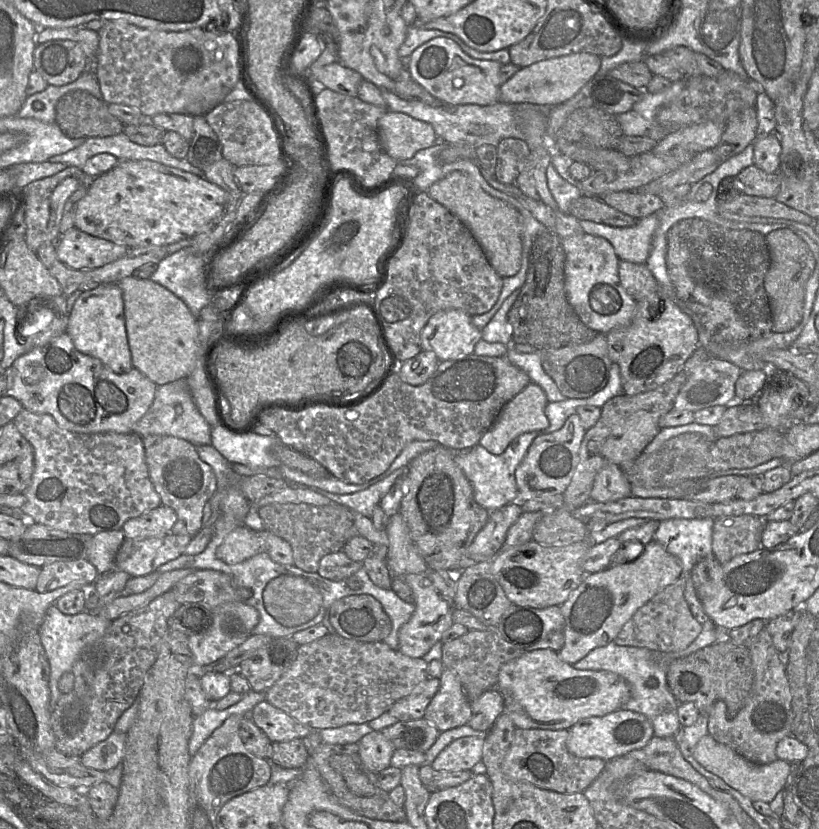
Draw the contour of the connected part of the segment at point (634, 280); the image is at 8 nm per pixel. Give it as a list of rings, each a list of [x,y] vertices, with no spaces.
[[[620,260],[619,278],[621,285],[636,301],[659,288],[658,282],[645,263]]]

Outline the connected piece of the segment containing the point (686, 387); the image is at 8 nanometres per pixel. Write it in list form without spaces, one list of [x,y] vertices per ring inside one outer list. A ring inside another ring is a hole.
[[[708,358],[690,371],[676,396],[673,409],[695,412],[712,406],[730,405],[735,401],[735,383],[742,372],[729,361]]]

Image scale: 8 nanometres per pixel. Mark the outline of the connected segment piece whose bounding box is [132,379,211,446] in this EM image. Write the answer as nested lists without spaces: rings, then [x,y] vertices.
[[[186,379],[158,385],[153,403],[144,416],[134,425],[132,433],[141,437],[147,435],[168,435],[186,440],[195,446],[211,444],[211,425],[197,409]]]

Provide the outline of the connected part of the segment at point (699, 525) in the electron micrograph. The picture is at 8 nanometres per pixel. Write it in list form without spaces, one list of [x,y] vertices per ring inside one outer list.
[[[669,519],[660,521],[654,534],[673,556],[680,560],[682,574],[689,575],[695,564],[712,555],[712,529],[714,519]]]

